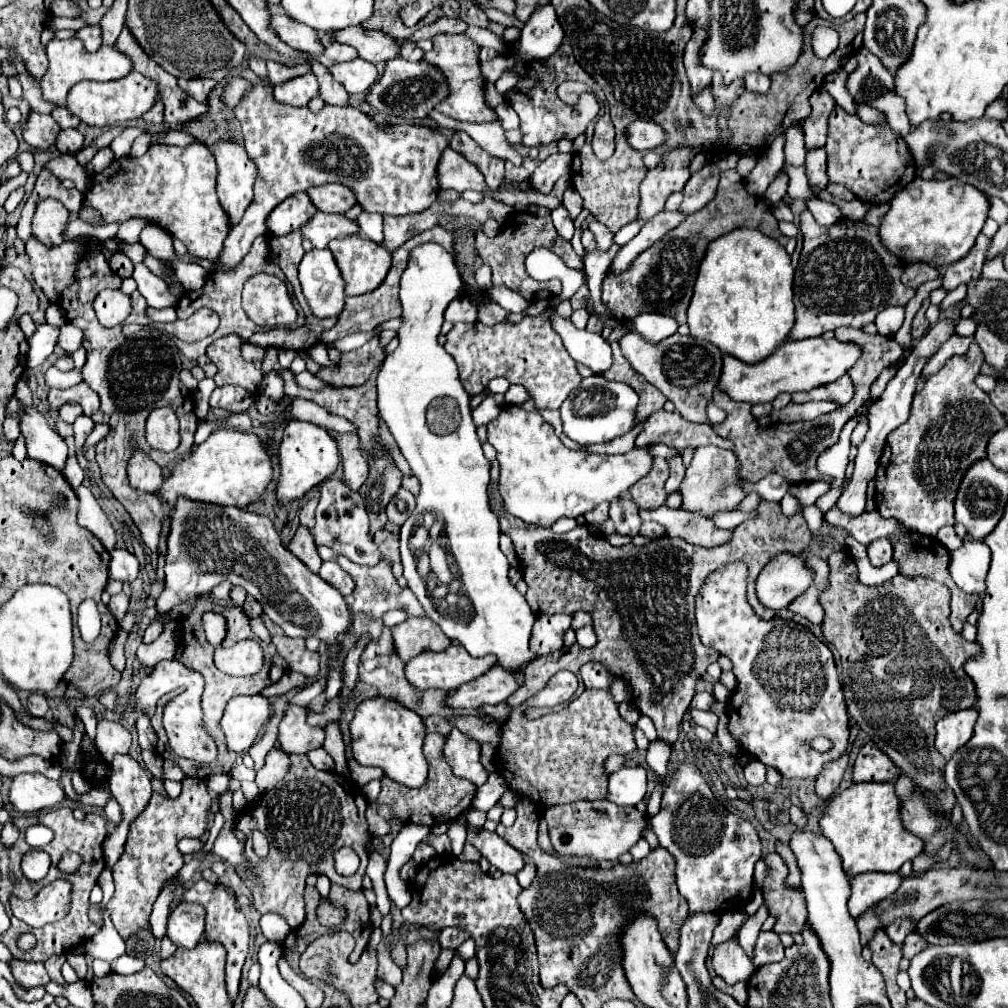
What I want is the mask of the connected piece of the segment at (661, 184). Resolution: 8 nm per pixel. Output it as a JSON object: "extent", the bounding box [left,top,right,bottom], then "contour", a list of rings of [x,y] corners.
{"extent":[640,147,694,219],"contour":[[[680,147],[664,153],[664,163],[650,171],[640,183],[640,219],[652,219],[656,213],[664,211],[668,195],[674,191],[682,191],[690,177],[688,163],[692,157],[694,153],[690,151],[690,147]]]}

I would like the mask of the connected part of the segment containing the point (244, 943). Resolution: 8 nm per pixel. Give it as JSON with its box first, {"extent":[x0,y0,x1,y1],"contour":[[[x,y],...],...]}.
{"extent":[180,881,250,1005],"contour":[[[196,881],[192,887],[188,887],[182,893],[180,901],[188,901],[188,903],[200,903],[206,909],[206,931],[204,931],[204,939],[206,941],[218,941],[224,945],[224,949],[228,951],[226,957],[226,989],[228,989],[228,997],[232,1001],[232,1005],[238,999],[238,987],[240,987],[240,975],[242,975],[242,965],[244,959],[248,955],[248,941],[250,941],[250,927],[246,917],[242,915],[242,911],[236,907],[236,899],[232,895],[226,893],[222,883],[208,883],[208,881]]]}

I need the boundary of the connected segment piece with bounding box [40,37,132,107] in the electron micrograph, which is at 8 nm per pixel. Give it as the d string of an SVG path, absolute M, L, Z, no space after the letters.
M72 37L72 39L52 39L46 45L46 53L48 53L48 69L40 81L44 99L64 107L66 105L66 95L70 91L72 85L80 83L80 81L114 81L114 79L122 79L132 71L132 63L126 55L122 55L118 49L102 45L96 53L88 53L84 49L84 43L80 43L80 39Z

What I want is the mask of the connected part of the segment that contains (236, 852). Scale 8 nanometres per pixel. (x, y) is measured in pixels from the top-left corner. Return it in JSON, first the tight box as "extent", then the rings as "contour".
{"extent":[212,813,244,867],"contour":[[[234,813],[220,829],[214,845],[212,845],[212,857],[214,859],[222,859],[232,863],[234,867],[244,863],[244,845],[238,843],[234,831],[236,831],[236,817],[238,813]]]}

